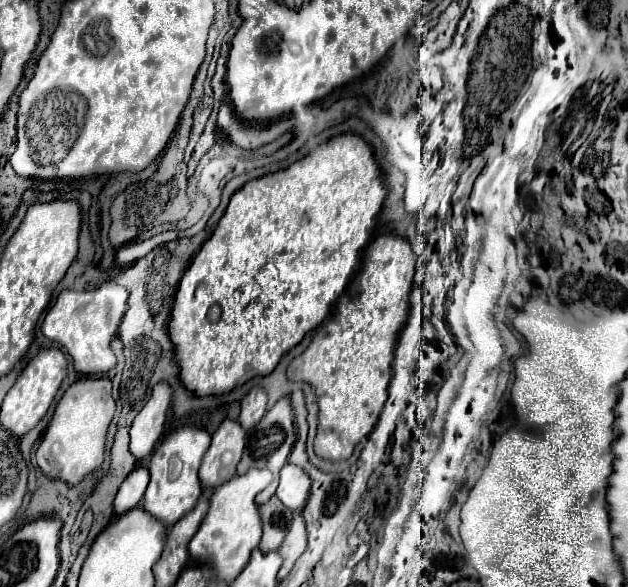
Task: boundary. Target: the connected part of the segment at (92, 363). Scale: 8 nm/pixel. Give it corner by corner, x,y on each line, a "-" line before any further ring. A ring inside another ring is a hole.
103,282
99,288
83,292
63,290
57,296
55,306
47,312
41,324
41,332
49,340
67,348
79,374
109,372
117,364
117,358
111,350
111,340
117,336
119,324
127,312
127,298
127,290
117,282

